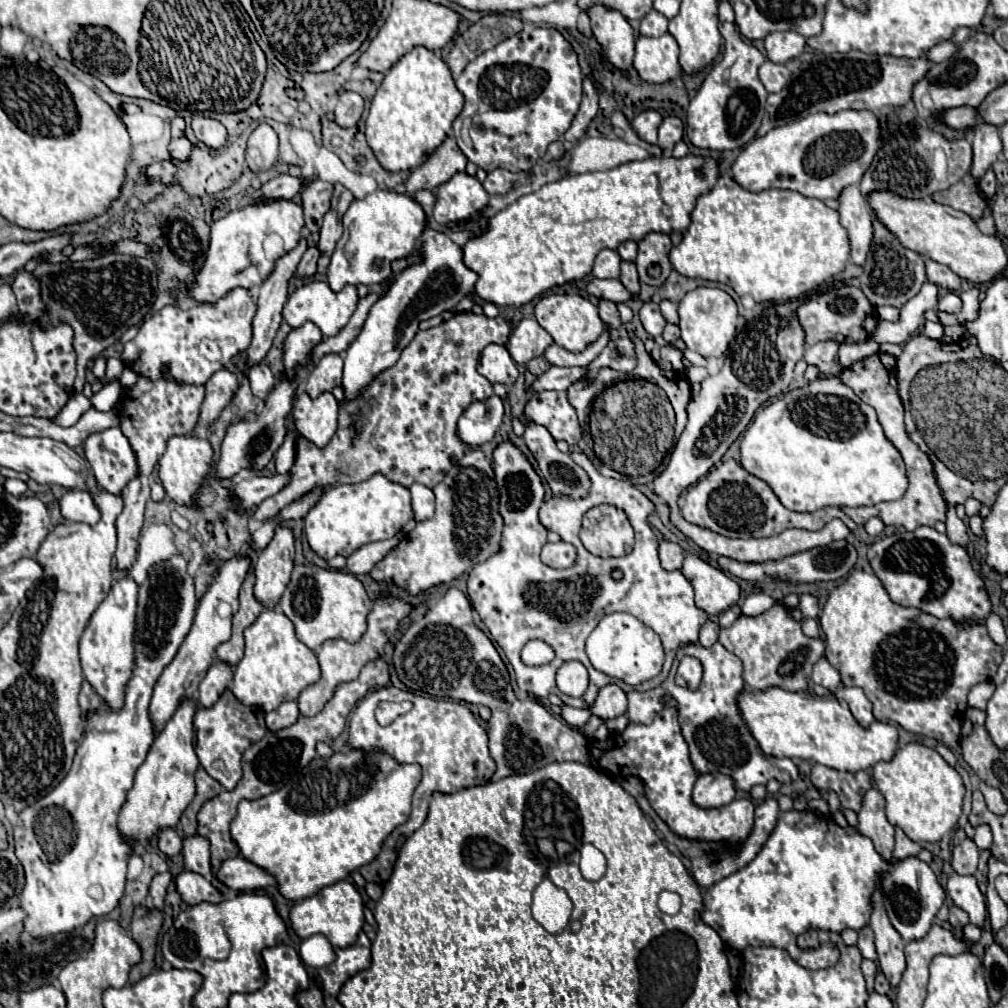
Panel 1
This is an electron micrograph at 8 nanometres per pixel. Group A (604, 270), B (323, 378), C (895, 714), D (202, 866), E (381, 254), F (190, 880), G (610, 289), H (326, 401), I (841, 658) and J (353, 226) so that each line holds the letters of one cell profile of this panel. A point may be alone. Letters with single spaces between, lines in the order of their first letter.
A
B
C I
D
E J
F
G
H

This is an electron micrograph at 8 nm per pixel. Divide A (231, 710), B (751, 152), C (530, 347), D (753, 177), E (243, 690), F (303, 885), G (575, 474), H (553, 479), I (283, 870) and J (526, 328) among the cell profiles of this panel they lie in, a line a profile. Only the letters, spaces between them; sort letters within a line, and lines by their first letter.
A
B D
C J
E
F I
G H

